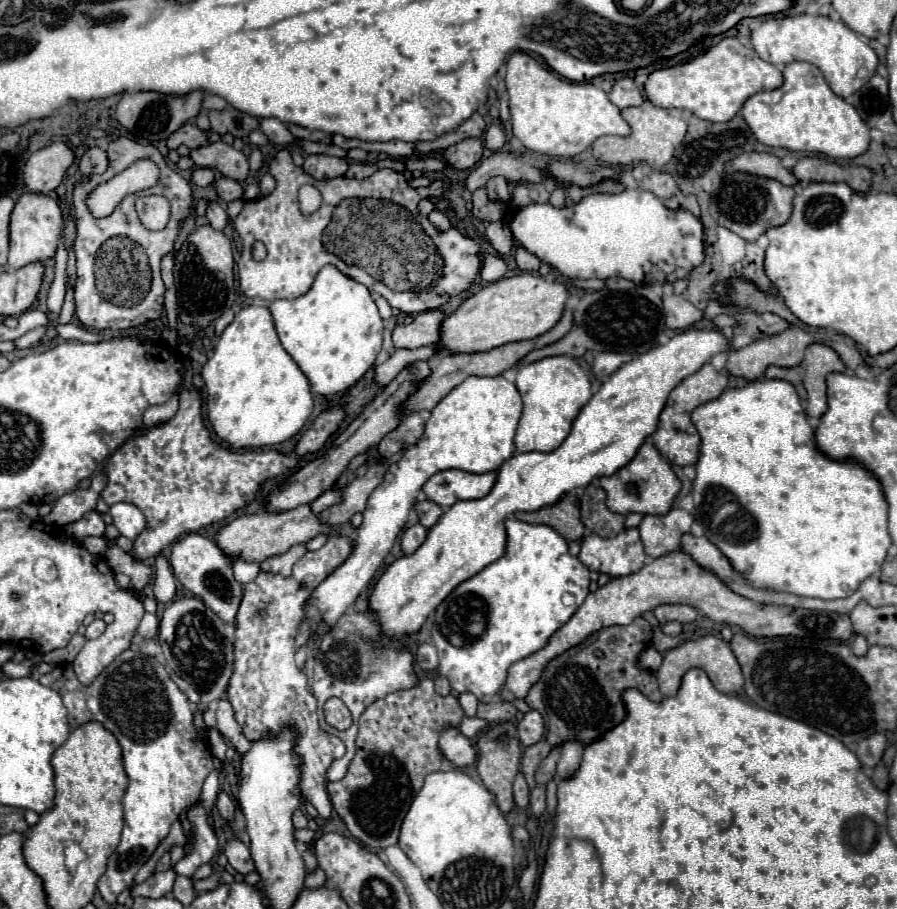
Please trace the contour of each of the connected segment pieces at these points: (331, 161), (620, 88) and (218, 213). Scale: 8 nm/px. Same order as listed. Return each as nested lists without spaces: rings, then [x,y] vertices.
[[[307,156],[303,170],[313,176],[315,180],[325,180],[325,178],[337,178],[347,172],[349,164],[345,158],[335,158],[335,156]]]
[[[619,78],[609,94],[609,100],[619,106],[621,110],[623,108],[629,108],[629,106],[641,106],[643,104],[643,96],[639,92],[639,88],[635,86],[635,82],[631,78]]]
[[[209,202],[207,220],[209,220],[209,224],[211,224],[215,230],[223,230],[223,228],[227,226],[227,222],[229,222],[227,212],[225,212],[217,202]]]

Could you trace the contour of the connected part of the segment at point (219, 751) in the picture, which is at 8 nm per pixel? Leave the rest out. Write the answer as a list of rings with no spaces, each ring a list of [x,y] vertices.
[[[211,728],[209,732],[209,746],[211,746],[211,752],[215,758],[219,758],[221,762],[225,762],[225,742],[221,738],[221,734],[217,730]]]

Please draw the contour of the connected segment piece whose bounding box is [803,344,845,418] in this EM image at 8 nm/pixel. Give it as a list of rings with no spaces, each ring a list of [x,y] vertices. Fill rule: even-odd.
[[[811,344],[805,350],[805,390],[809,394],[807,414],[809,416],[823,416],[827,410],[827,386],[825,378],[829,372],[845,372],[845,364],[835,350],[825,344]]]

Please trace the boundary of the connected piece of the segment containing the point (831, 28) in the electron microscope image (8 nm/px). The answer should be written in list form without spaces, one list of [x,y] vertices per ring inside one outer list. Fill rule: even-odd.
[[[803,14],[769,18],[751,34],[751,38],[755,52],[775,66],[785,66],[795,60],[817,66],[823,72],[829,88],[841,98],[857,92],[857,88],[869,82],[877,68],[877,54],[873,52],[873,48],[863,42],[849,26],[827,16]]]

